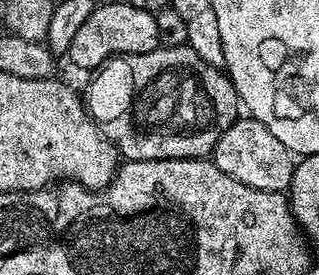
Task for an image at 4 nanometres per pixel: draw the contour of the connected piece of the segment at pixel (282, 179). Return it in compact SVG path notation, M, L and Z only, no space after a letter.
M239 118L232 126L228 126L228 130L220 134L220 142L216 142L212 159L217 168L224 170L228 178L236 178L236 182L244 182L244 186L252 186L256 190L280 193L285 193L289 189L296 163L295 153L290 152L288 146L284 146L284 142L280 142L280 138L276 138L272 130L268 130L268 126L253 118Z

